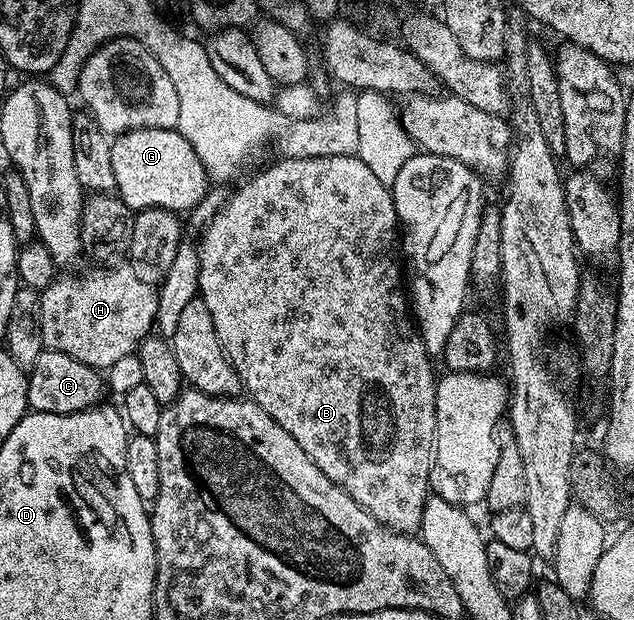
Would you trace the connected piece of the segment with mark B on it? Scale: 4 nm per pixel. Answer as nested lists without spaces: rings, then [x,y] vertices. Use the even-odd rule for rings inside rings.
[[[354,155],[354,156],[338,156],[338,157],[337,157],[337,158],[317,158],[317,159],[313,159],[313,158],[293,158],[293,157],[291,157],[291,156],[290,156],[290,157],[288,157],[288,158],[279,158],[279,159],[276,159],[276,161],[277,161],[277,162],[276,162],[276,164],[271,164],[271,165],[269,165],[269,166],[268,166],[268,168],[267,168],[267,169],[265,169],[265,170],[264,170],[264,172],[259,172],[259,173],[257,173],[257,174],[256,174],[256,176],[255,176],[255,177],[253,177],[253,178],[252,178],[252,180],[251,180],[251,181],[249,181],[249,182],[248,182],[248,184],[245,184],[245,185],[243,185],[243,186],[242,186],[242,187],[241,187],[241,188],[239,188],[239,189],[237,189],[237,190],[236,190],[236,192],[235,192],[235,193],[233,193],[233,192],[231,192],[231,193],[230,193],[230,195],[228,195],[228,196],[227,196],[227,197],[226,197],[226,204],[224,204],[224,206],[223,206],[223,207],[222,207],[222,208],[221,208],[221,209],[220,209],[220,210],[219,210],[219,211],[218,211],[218,212],[217,212],[217,214],[216,214],[216,216],[215,216],[215,217],[214,217],[214,218],[213,218],[213,219],[212,219],[212,220],[211,220],[211,221],[209,221],[209,223],[208,223],[208,224],[207,224],[207,226],[206,226],[206,227],[205,227],[205,228],[203,228],[203,229],[202,229],[202,232],[201,232],[201,235],[203,235],[203,237],[201,237],[201,238],[200,238],[200,240],[199,240],[199,242],[198,242],[198,241],[197,241],[197,249],[198,249],[198,252],[199,252],[199,260],[200,260],[200,280],[199,280],[199,290],[198,290],[198,299],[200,299],[200,300],[203,300],[203,301],[204,301],[204,302],[205,302],[205,310],[209,310],[209,318],[210,318],[210,319],[211,319],[211,321],[212,321],[212,322],[213,322],[213,326],[214,326],[214,327],[215,327],[215,333],[216,333],[216,334],[217,334],[217,338],[218,338],[218,339],[219,339],[219,341],[220,341],[220,342],[221,342],[221,346],[222,346],[222,347],[223,347],[223,352],[224,352],[224,353],[225,353],[225,354],[226,354],[226,356],[227,356],[227,357],[228,357],[228,358],[229,358],[229,362],[230,362],[230,363],[231,363],[231,365],[232,365],[232,366],[233,366],[233,367],[235,367],[235,372],[236,372],[236,374],[237,374],[237,375],[239,375],[239,382],[240,382],[240,385],[242,385],[242,387],[243,387],[243,388],[244,388],[244,389],[245,389],[245,392],[246,392],[246,395],[247,395],[247,396],[248,396],[248,397],[250,397],[250,399],[252,399],[252,400],[254,400],[254,401],[255,401],[255,404],[256,404],[256,405],[257,405],[257,406],[261,406],[261,410],[265,410],[265,414],[269,414],[269,418],[273,418],[273,422],[277,422],[277,426],[281,426],[281,430],[285,430],[285,431],[286,431],[286,432],[288,432],[288,433],[289,433],[289,434],[293,434],[293,438],[294,438],[294,439],[295,439],[295,440],[296,440],[296,442],[297,442],[297,446],[301,446],[301,450],[305,450],[305,454],[309,454],[309,458],[310,458],[310,459],[311,459],[311,461],[313,461],[313,462],[314,462],[314,464],[315,464],[315,465],[316,465],[316,466],[318,466],[318,467],[319,467],[319,469],[320,469],[320,470],[321,470],[321,474],[325,474],[325,478],[329,478],[329,479],[330,479],[330,480],[331,480],[331,481],[333,481],[333,482],[334,482],[334,484],[336,484],[336,485],[337,485],[337,486],[338,486],[338,487],[339,487],[339,488],[343,488],[343,489],[345,489],[345,490],[346,490],[346,492],[348,492],[348,493],[349,493],[349,494],[350,494],[350,496],[351,496],[351,497],[352,497],[352,498],[353,498],[353,502],[357,502],[357,503],[358,503],[358,504],[359,504],[359,505],[361,505],[361,506],[362,506],[362,507],[363,507],[363,508],[364,508],[364,510],[366,510],[366,512],[368,512],[368,514],[370,514],[370,516],[371,516],[371,517],[373,517],[373,519],[375,519],[375,520],[376,520],[376,522],[378,522],[378,524],[381,524],[381,525],[383,525],[383,527],[385,527],[385,528],[387,528],[387,529],[388,529],[388,530],[389,530],[389,531],[391,531],[391,532],[402,532],[402,533],[404,533],[404,534],[415,534],[415,533],[418,533],[418,532],[419,532],[419,527],[420,527],[420,526],[421,526],[421,514],[422,514],[422,513],[423,513],[423,507],[424,507],[424,506],[425,506],[425,502],[426,502],[426,501],[427,501],[427,497],[428,497],[428,495],[429,495],[429,489],[427,489],[427,487],[429,487],[429,486],[430,486],[430,484],[431,484],[431,468],[432,468],[432,472],[433,472],[433,465],[434,465],[434,464],[435,464],[435,427],[436,427],[436,426],[437,426],[437,414],[436,414],[436,413],[435,413],[435,385],[436,385],[436,383],[437,383],[437,371],[436,371],[436,372],[435,372],[435,368],[434,368],[434,366],[433,366],[433,365],[431,365],[431,364],[434,364],[434,363],[433,363],[433,360],[432,360],[432,357],[430,357],[430,356],[428,356],[428,355],[427,355],[427,347],[426,347],[426,346],[425,346],[425,342],[424,342],[424,341],[423,341],[423,339],[421,339],[421,337],[420,337],[420,336],[419,336],[419,329],[418,329],[418,327],[417,327],[417,325],[416,325],[416,323],[415,323],[415,321],[414,321],[414,319],[413,319],[413,316],[412,316],[412,313],[411,313],[411,312],[410,312],[410,311],[409,311],[409,296],[408,296],[408,293],[407,293],[407,292],[406,292],[406,291],[405,291],[405,276],[404,276],[404,273],[403,273],[403,272],[402,272],[402,271],[401,271],[401,252],[400,252],[400,248],[401,248],[401,236],[400,236],[400,233],[399,233],[399,231],[400,231],[400,227],[399,227],[399,219],[398,219],[398,218],[397,218],[397,210],[396,210],[396,209],[395,209],[395,203],[394,203],[394,202],[393,202],[393,198],[392,198],[392,197],[391,197],[391,189],[390,189],[390,187],[387,187],[387,186],[385,186],[385,185],[382,185],[382,184],[381,184],[381,181],[380,181],[380,179],[378,179],[378,178],[377,178],[377,177],[376,177],[376,175],[374,175],[374,174],[373,174],[373,172],[372,172],[372,170],[369,170],[369,168],[368,168],[368,167],[367,167],[367,166],[365,166],[365,162],[363,162],[363,161],[361,161],[361,160],[359,160],[359,157],[358,157],[358,156],[357,156],[357,155]]]

